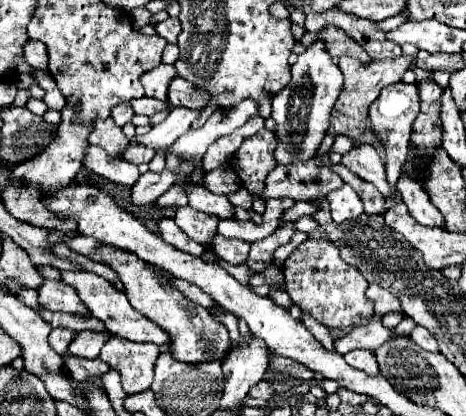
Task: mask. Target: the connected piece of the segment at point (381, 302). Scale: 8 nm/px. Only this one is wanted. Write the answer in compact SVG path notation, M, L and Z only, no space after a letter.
M371 284L367 288L367 298L373 300L377 318L381 318L387 312L401 312L401 302L397 300L397 296L393 296L389 290L385 290L385 288L377 286L377 284Z

